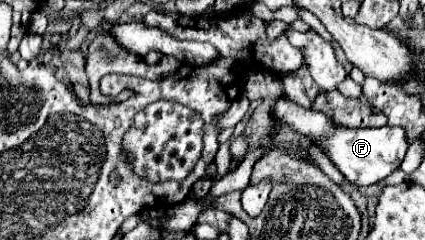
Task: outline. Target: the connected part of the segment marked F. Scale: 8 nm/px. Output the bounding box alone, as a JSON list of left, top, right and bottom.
[272,96,408,186]

